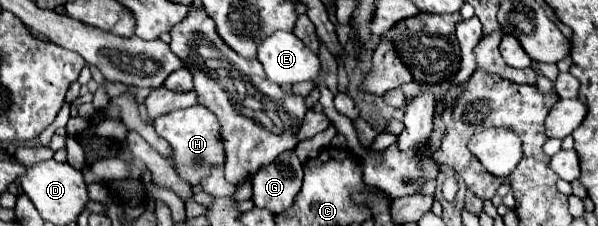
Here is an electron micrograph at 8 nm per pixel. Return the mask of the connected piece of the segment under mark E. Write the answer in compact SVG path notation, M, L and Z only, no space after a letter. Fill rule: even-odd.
M275 31L267 37L259 45L257 59L267 77L277 85L315 81L321 67L319 57L289 31Z

